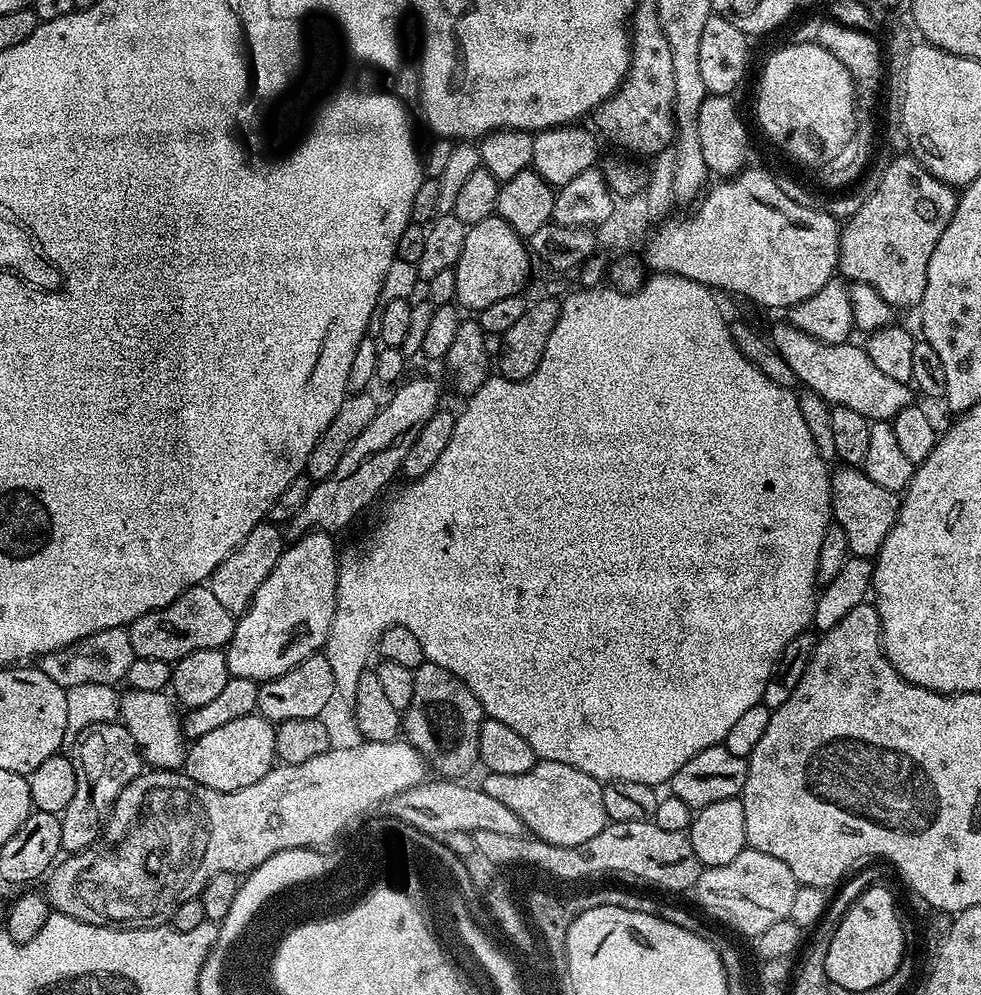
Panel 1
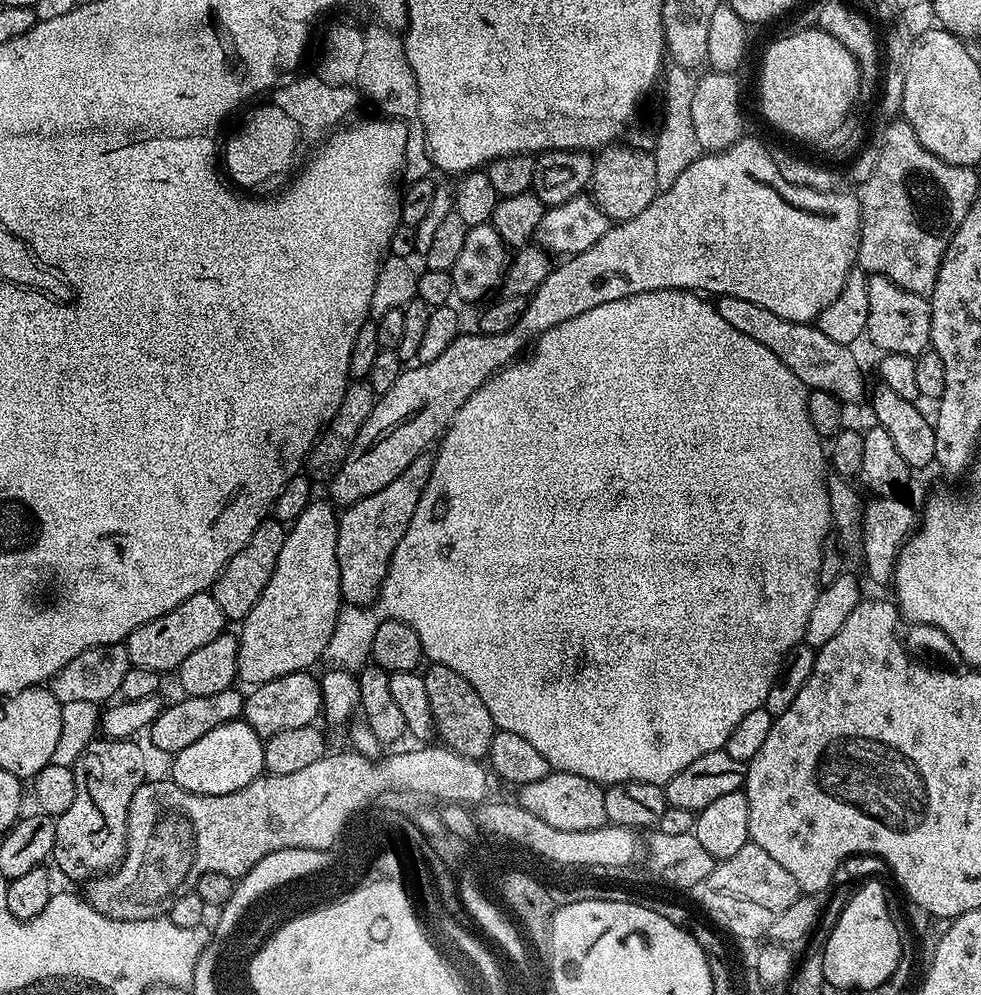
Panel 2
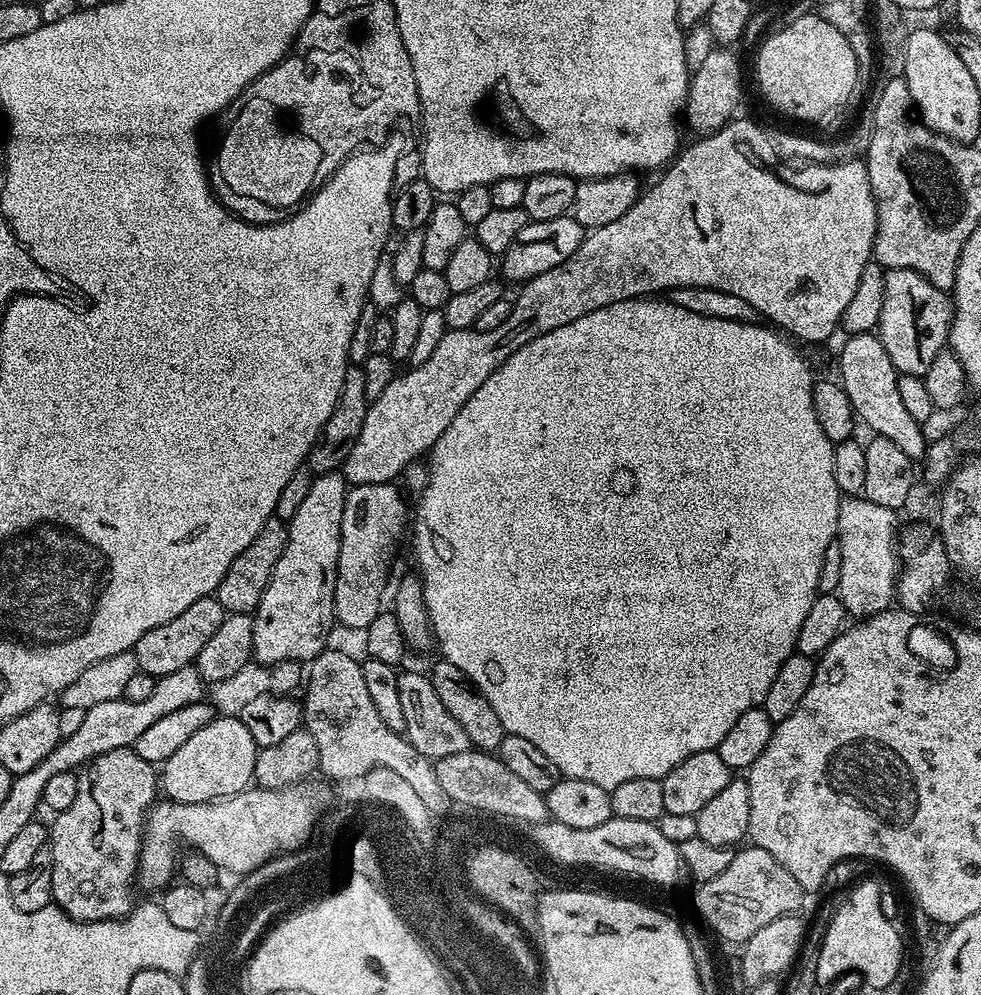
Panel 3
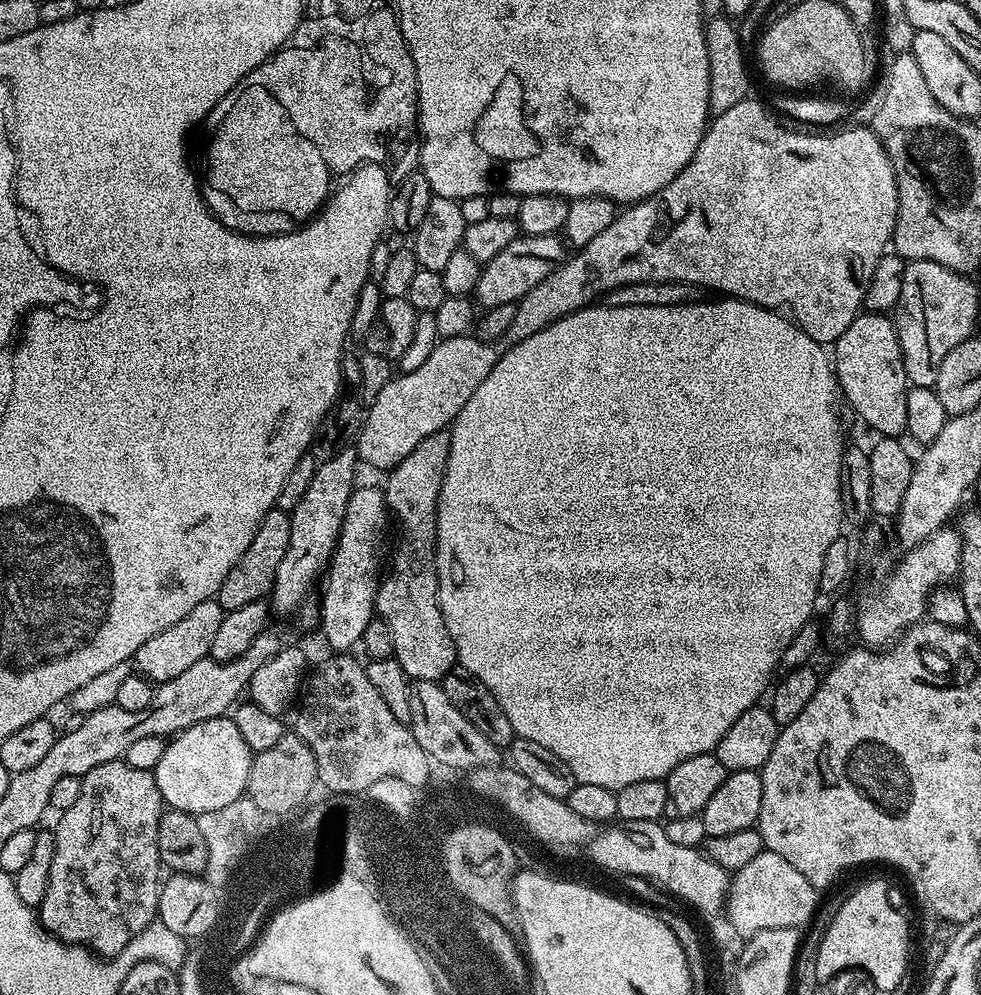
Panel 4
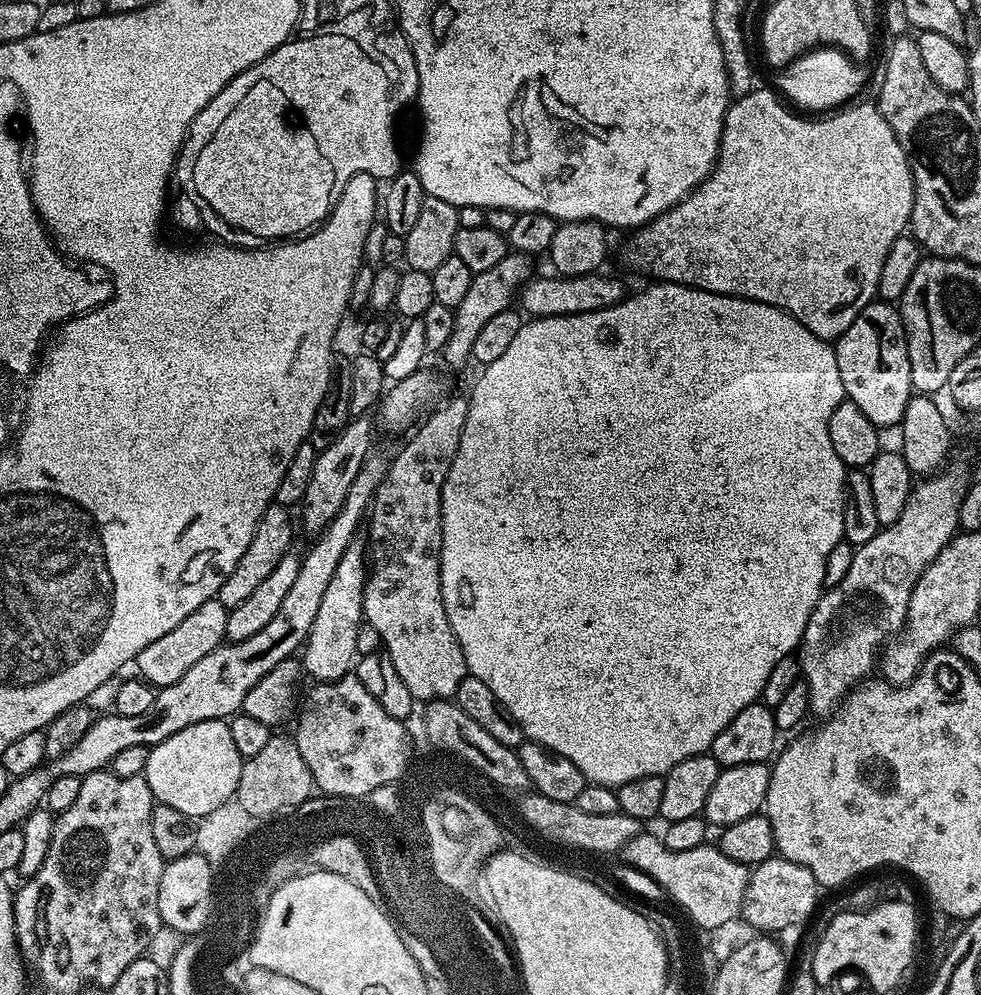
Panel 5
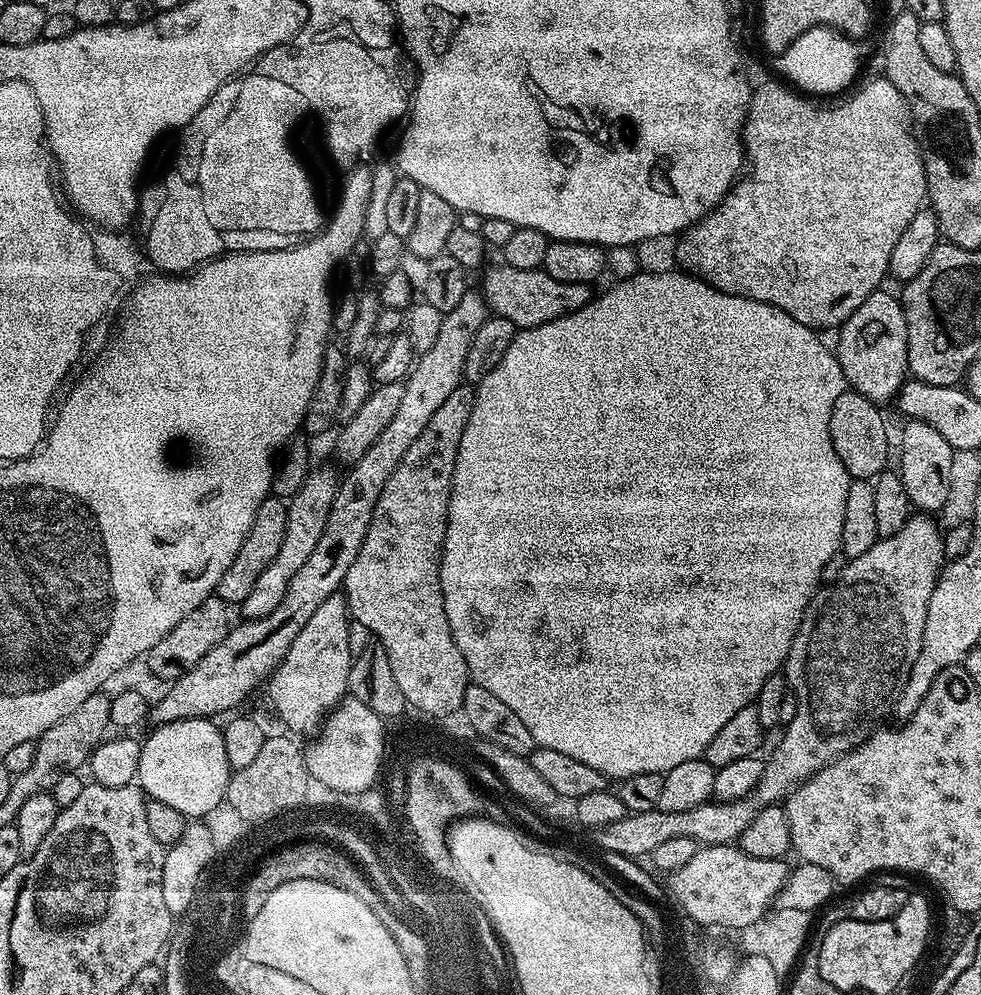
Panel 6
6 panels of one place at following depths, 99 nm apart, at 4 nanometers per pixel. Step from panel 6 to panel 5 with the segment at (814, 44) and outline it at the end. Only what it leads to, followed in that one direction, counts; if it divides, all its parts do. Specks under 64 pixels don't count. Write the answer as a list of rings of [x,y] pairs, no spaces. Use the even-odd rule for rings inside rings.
[[[821,46],[805,52],[794,62],[779,69],[774,74],[776,76],[772,84],[777,93],[793,107],[806,112],[828,112],[856,98],[854,96],[864,84],[864,72],[861,68],[863,67],[859,63],[840,49]]]

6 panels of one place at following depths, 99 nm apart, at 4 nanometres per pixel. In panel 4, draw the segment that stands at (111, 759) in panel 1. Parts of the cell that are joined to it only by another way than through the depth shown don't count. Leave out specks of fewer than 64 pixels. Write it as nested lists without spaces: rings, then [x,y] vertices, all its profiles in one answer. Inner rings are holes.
[[[123,758],[102,762],[102,766],[94,766],[84,776],[80,777],[82,791],[74,806],[70,806],[64,812],[59,813],[56,828],[54,827],[54,862],[50,862],[50,876],[46,882],[46,892],[38,909],[38,923],[45,933],[64,941],[65,944],[78,944],[93,952],[101,958],[111,958],[121,952],[131,940],[152,924],[156,919],[156,907],[160,897],[160,885],[162,883],[162,865],[156,839],[158,838],[158,822],[161,812],[165,811],[166,805],[162,794],[158,790],[155,771],[137,770],[130,766]]]

